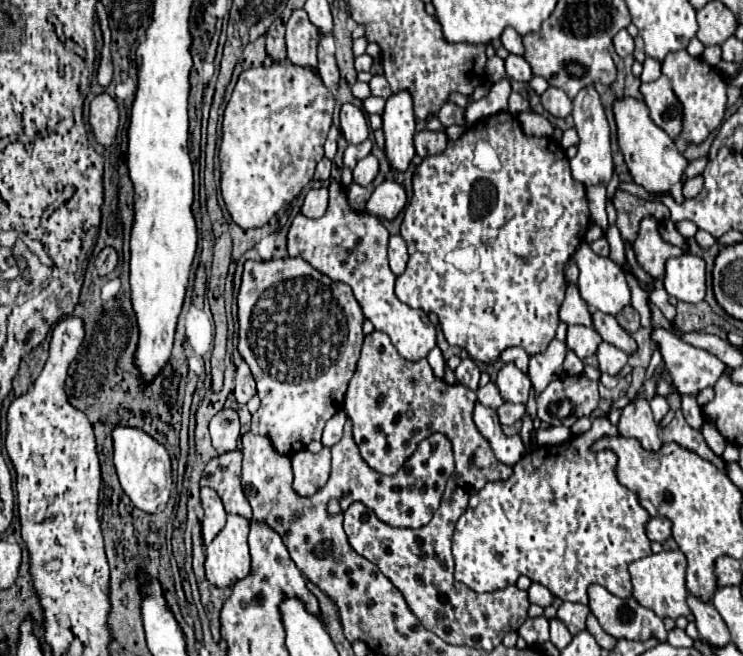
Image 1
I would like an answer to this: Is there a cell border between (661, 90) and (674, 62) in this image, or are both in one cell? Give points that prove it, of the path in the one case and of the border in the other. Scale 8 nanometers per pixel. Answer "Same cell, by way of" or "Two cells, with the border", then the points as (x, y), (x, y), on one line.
Two cells, with the border (662, 74), (666, 75), (669, 78), (673, 91), (676, 93), (676, 96), (679, 98), (679, 101), (682, 103), (684, 109), (684, 132), (681, 139)

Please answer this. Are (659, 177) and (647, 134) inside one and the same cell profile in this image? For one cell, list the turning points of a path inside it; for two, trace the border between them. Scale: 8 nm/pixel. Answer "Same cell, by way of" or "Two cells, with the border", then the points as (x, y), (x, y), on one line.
Same cell, by way of (655, 156)

